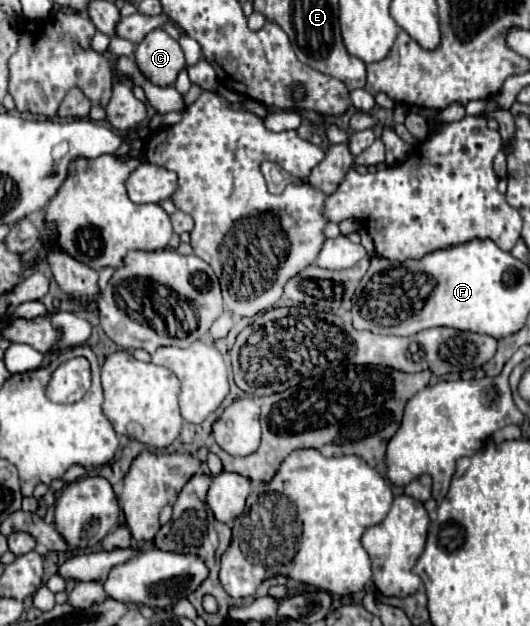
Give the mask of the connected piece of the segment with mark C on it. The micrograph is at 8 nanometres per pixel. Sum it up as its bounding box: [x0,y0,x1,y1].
[135,29,185,85]

